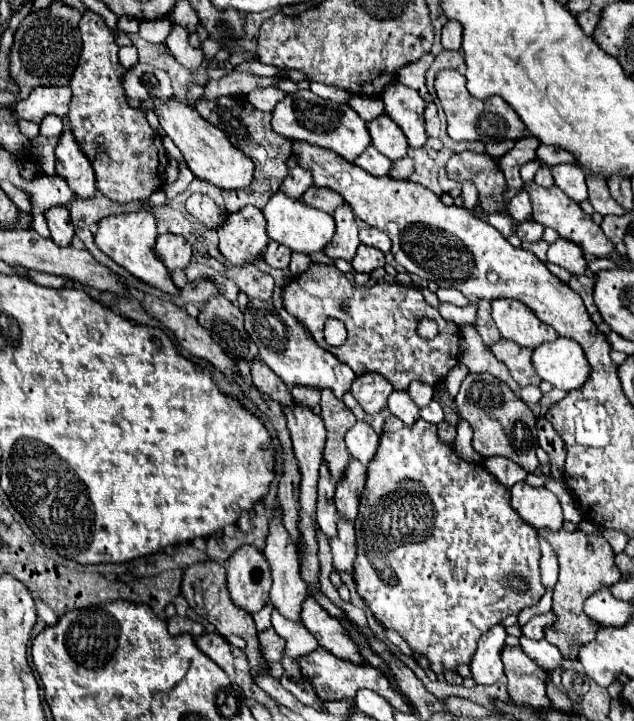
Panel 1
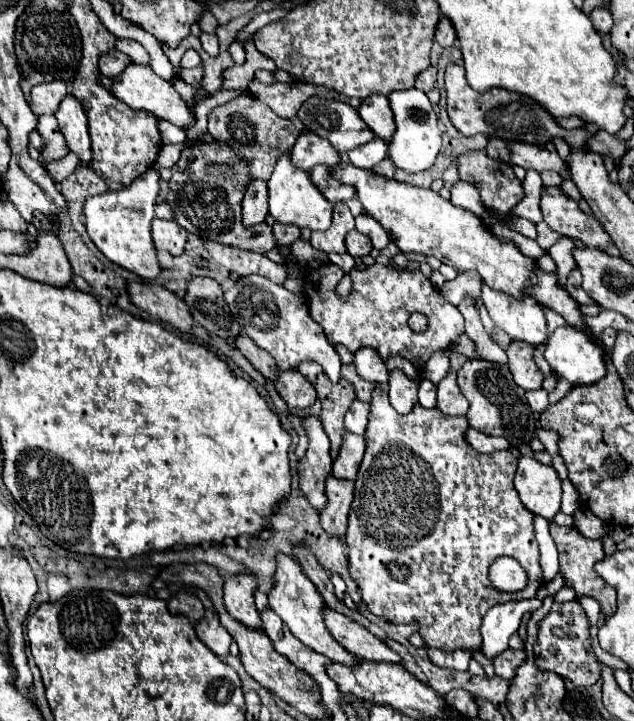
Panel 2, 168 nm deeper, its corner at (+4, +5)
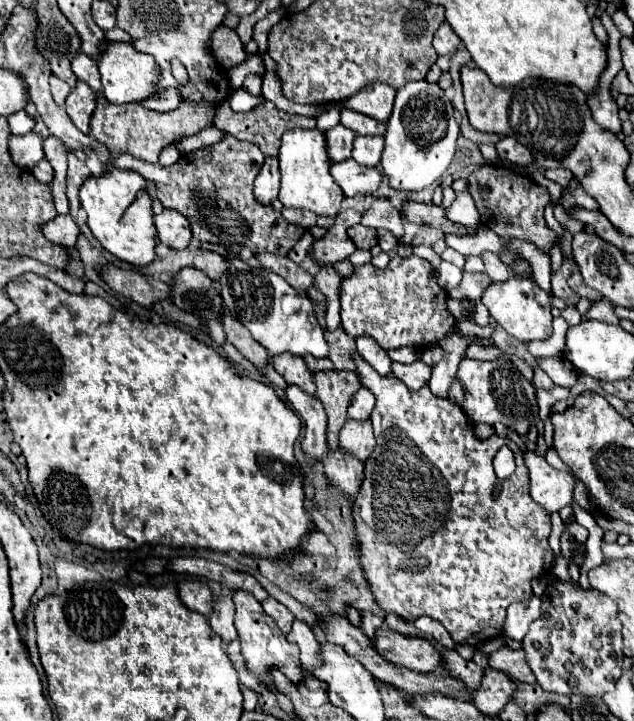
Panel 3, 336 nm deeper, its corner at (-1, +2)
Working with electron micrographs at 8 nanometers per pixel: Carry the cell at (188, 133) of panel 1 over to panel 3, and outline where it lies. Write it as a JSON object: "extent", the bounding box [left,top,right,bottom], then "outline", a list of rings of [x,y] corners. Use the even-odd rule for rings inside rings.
{"extent":[97,42,159,104],"outline":[[[109,42],[107,50],[101,54],[97,66],[101,72],[103,96],[113,104],[139,104],[139,102],[145,102],[149,96],[155,96],[159,92],[157,66],[155,66],[153,56],[141,54],[129,44]]]}

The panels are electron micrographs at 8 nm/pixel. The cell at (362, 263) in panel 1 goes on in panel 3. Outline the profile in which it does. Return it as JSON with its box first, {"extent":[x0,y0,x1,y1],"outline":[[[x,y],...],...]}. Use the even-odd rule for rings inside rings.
{"extent":[349,224,377,250],"outline":[[[357,224],[357,226],[349,228],[349,238],[353,240],[353,244],[359,250],[371,250],[373,246],[377,246],[377,232],[375,232],[375,228],[367,228],[363,224]]]}

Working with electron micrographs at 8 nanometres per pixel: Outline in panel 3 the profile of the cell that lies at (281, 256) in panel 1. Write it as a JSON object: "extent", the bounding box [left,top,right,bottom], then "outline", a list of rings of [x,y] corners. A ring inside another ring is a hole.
{"extent":[283,208,315,230],"outline":[[[283,208],[283,218],[293,224],[293,226],[299,226],[303,230],[309,230],[315,226],[315,214],[313,212],[305,212],[305,210],[289,210],[289,208]]]}

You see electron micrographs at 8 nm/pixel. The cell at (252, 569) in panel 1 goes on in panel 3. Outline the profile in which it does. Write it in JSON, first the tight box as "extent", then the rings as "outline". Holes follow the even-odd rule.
{"extent":[233,590,303,684],"outline":[[[237,590],[233,596],[233,602],[235,602],[235,626],[239,632],[241,654],[247,662],[247,668],[265,684],[271,684],[271,676],[267,672],[271,666],[279,668],[289,680],[301,682],[303,670],[299,664],[299,648],[285,640],[285,636],[281,634],[277,624],[273,624],[273,620],[269,620],[269,616],[265,616],[261,604],[253,598],[253,594],[249,594],[245,590]]]}

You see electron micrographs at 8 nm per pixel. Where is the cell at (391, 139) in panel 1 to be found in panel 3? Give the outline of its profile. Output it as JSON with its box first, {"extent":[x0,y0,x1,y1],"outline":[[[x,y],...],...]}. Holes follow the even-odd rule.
{"extent":[341,82,395,122],"outline":[[[375,82],[375,84],[367,86],[363,92],[359,92],[357,96],[345,100],[345,104],[341,104],[341,108],[351,108],[373,120],[387,122],[389,112],[393,110],[393,100],[395,100],[395,90],[387,84]]]}

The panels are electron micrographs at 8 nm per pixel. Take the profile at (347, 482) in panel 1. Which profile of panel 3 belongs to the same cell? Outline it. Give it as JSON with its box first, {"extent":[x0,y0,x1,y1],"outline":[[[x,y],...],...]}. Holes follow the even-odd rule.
{"extent":[339,420,375,462],"outline":[[[347,420],[345,426],[341,428],[339,448],[341,448],[341,452],[353,452],[353,456],[357,456],[361,462],[365,462],[367,456],[375,448],[371,422]]]}

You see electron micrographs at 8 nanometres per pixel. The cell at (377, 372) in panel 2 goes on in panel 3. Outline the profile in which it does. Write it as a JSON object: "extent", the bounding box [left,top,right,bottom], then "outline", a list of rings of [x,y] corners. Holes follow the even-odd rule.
{"extent":[357,336,391,376],"outline":[[[361,336],[357,338],[357,352],[363,360],[367,360],[373,370],[377,370],[381,376],[391,374],[391,358],[387,356],[387,352],[369,336]]]}

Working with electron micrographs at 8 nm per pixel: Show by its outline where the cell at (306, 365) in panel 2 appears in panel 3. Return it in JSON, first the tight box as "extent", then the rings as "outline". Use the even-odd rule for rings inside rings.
{"extent":[303,356,333,374],"outline":[[[305,356],[303,360],[305,360],[307,368],[309,368],[313,374],[315,374],[315,372],[319,372],[319,370],[331,370],[331,368],[333,368],[333,362],[331,362],[329,358],[315,358],[315,356]]]}

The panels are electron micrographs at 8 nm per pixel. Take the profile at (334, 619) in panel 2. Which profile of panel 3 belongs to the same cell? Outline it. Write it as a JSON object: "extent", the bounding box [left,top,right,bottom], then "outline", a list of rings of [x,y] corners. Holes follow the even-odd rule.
{"extent":[371,626,441,672],"outline":[[[385,626],[375,630],[371,640],[373,648],[377,648],[385,660],[393,660],[393,664],[401,664],[409,670],[433,672],[437,666],[441,666],[441,656],[427,640],[401,636],[399,632]]]}

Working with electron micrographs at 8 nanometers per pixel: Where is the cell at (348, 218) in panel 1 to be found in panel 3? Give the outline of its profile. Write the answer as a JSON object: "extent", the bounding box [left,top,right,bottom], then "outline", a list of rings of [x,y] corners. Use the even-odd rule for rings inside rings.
{"extent":[313,210,361,264],"outline":[[[343,210],[337,214],[333,228],[313,244],[313,254],[321,264],[333,264],[345,260],[357,248],[347,236],[347,228],[361,222],[361,214],[355,210]]]}

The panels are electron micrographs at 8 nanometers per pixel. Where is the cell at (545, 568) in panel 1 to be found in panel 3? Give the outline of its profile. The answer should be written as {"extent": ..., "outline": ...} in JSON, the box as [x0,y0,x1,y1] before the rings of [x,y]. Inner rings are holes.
{"extent":[549,512,563,558],"outline":[[[557,512],[551,514],[551,518],[553,518],[553,530],[551,530],[551,536],[549,536],[549,546],[551,546],[553,554],[555,554],[555,558],[559,558],[559,554],[561,554],[559,538],[561,538],[561,532],[563,532],[563,520],[561,520],[561,516]]]}

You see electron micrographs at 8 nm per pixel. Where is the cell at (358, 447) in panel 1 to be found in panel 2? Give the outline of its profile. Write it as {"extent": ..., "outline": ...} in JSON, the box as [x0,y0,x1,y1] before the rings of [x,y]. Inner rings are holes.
{"extent":[344,399,370,435],"outline":[[[354,399],[354,403],[350,405],[350,409],[348,409],[346,417],[344,417],[346,431],[356,433],[356,435],[364,435],[366,423],[368,423],[368,411],[370,411],[370,403],[368,401]]]}

